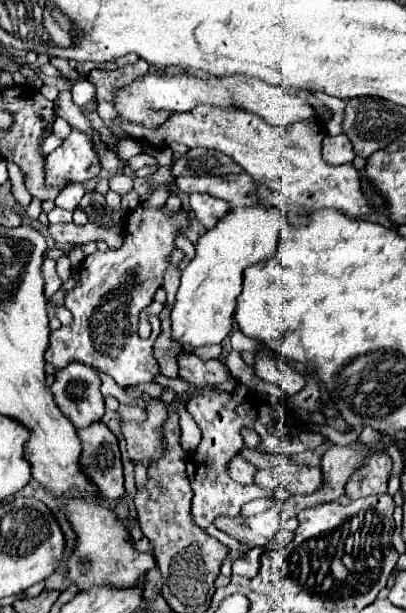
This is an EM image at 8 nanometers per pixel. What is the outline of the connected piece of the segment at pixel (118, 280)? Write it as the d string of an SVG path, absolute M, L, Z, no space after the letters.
M140 203L124 219L124 245L120 249L96 251L88 255L80 265L80 285L66 293L64 307L72 313L72 323L62 325L50 335L50 349L46 361L56 369L68 363L84 363L106 375L110 375L120 387L140 385L152 381L158 373L158 361L152 355L152 345L160 333L160 319L150 317L152 335L148 339L138 337L138 315L146 309L162 285L162 273L168 265L168 257L174 251L174 235L180 227L190 223L188 213L180 211L172 219L164 213L164 207L154 211L146 203Z

